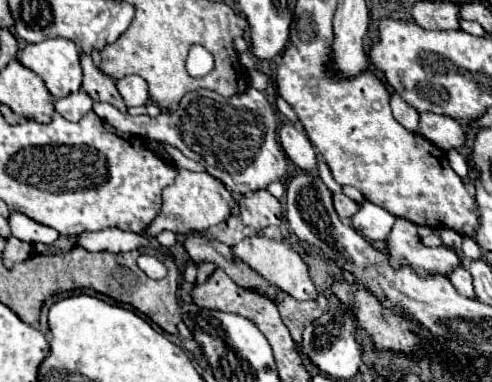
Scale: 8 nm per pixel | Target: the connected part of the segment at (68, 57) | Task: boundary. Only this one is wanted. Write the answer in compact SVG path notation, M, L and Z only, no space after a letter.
M45 39L41 43L29 43L21 55L19 61L29 67L31 71L35 71L43 81L47 91L59 99L65 97L69 93L77 93L81 87L81 65L79 65L79 49L75 43L67 41L67 39Z

